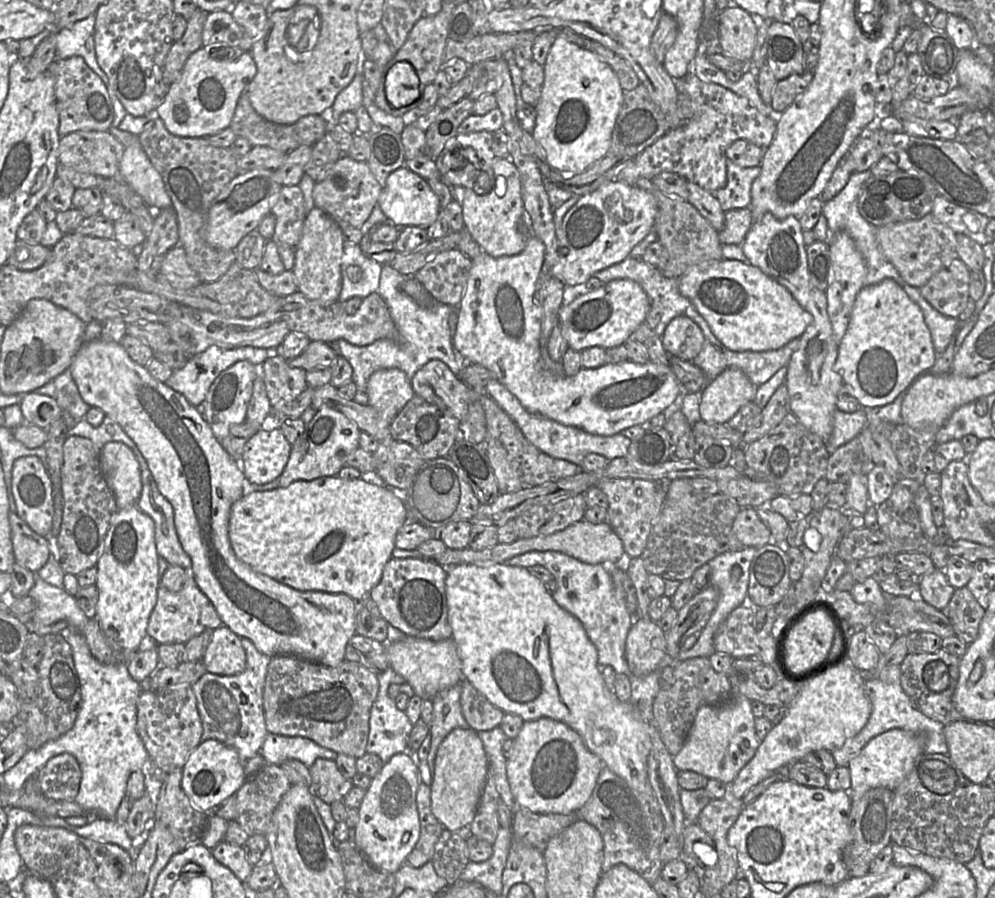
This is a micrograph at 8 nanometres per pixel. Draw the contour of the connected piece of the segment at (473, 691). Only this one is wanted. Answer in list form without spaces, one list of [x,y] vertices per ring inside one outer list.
[[[468,680],[461,682],[460,703],[469,727],[477,732],[499,727],[506,714],[494,706]]]

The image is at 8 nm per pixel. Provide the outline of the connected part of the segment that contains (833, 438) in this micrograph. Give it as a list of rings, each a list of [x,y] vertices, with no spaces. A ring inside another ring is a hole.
[[[864,408],[853,413],[836,410],[833,416],[832,433],[827,441],[829,454],[856,437],[867,424],[867,419]]]

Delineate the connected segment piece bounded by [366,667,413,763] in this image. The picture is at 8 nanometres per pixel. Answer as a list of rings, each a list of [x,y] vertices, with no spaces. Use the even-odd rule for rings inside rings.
[[[391,667],[377,677],[379,691],[370,711],[366,753],[375,754],[386,763],[393,755],[408,752],[408,738],[413,725],[388,695],[389,685],[401,685],[406,680]]]

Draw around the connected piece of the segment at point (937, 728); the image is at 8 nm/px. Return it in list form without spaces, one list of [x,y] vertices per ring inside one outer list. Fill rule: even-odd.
[[[893,665],[884,669],[878,676],[865,674],[865,693],[872,704],[871,715],[862,730],[849,738],[842,747],[832,751],[837,766],[848,766],[851,759],[856,757],[862,748],[875,736],[888,730],[898,728],[924,736],[924,754],[948,754],[948,745],[944,736],[944,725],[930,719],[922,712],[912,707],[907,694],[901,685],[901,669]]]

